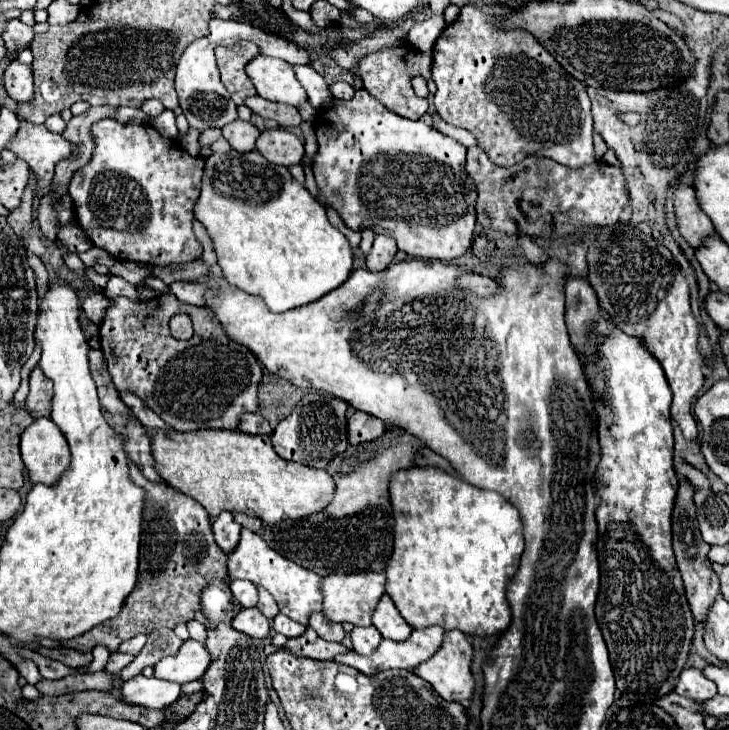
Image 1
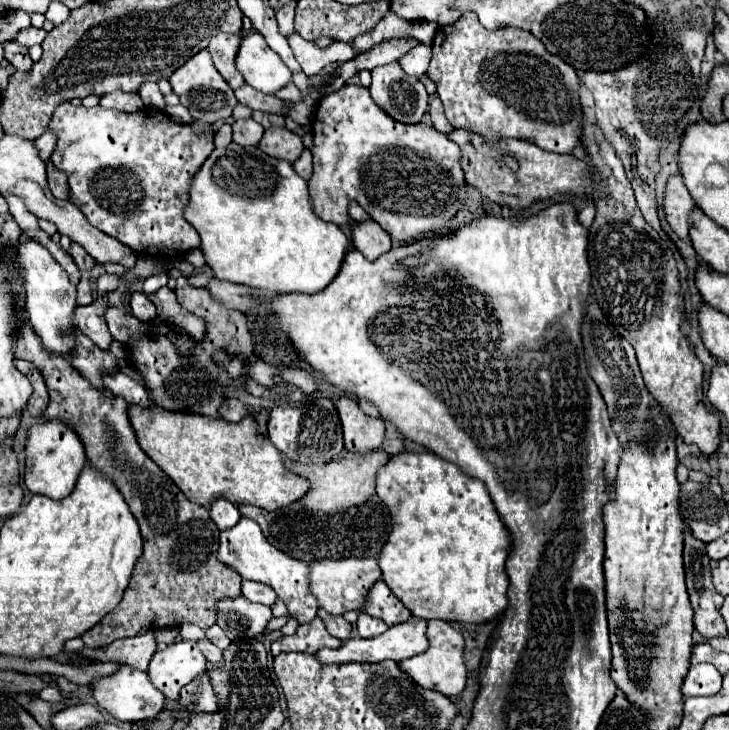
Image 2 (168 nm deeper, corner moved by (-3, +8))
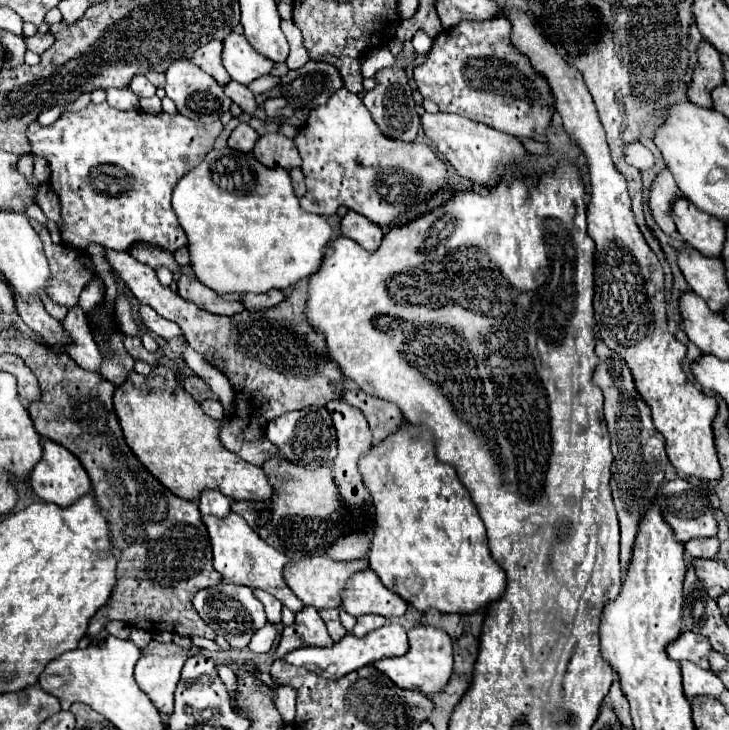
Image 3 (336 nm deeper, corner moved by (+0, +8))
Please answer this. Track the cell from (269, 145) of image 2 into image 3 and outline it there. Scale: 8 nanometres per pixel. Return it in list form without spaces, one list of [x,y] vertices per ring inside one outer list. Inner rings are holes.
[[[279,132],[261,136],[253,148],[253,156],[267,168],[291,170],[301,166],[301,156],[297,152],[295,142]]]

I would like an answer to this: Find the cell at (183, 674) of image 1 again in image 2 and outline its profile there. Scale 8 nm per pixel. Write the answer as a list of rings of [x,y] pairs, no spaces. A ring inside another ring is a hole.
[[[178,640],[152,656],[148,676],[168,700],[176,700],[182,686],[206,672],[206,662],[208,660],[198,650],[196,642]]]

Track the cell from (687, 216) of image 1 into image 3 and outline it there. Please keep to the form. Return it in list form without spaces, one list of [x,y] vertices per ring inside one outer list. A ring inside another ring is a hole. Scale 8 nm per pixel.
[[[667,168],[661,170],[649,188],[649,208],[651,208],[651,214],[657,222],[657,226],[665,234],[677,232],[673,216],[671,216],[671,206],[673,206],[673,200],[679,196],[681,196],[681,192],[679,192],[671,172]]]

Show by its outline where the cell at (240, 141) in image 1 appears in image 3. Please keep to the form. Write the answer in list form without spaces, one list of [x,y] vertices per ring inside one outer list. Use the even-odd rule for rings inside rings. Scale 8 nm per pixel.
[[[239,124],[229,136],[229,148],[239,152],[251,152],[259,134],[249,124]]]

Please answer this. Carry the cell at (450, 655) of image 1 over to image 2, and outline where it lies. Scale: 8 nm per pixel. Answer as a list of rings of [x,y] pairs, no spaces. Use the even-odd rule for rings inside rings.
[[[430,620],[428,632],[430,648],[424,654],[402,660],[398,666],[412,676],[422,688],[438,690],[446,696],[458,696],[466,686],[466,666],[464,666],[464,636],[444,620]]]

